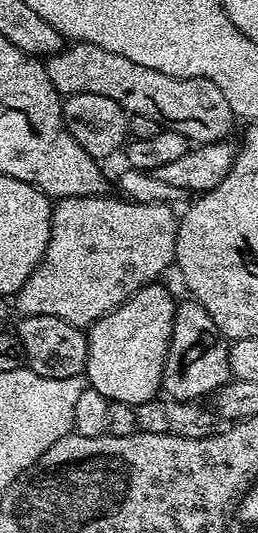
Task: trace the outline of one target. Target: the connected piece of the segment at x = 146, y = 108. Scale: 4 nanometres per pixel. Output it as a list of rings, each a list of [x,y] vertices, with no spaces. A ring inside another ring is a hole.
[[[75,41],[69,42],[57,55],[47,56],[46,66],[50,85],[54,85],[54,89],[62,97],[78,93],[98,93],[102,97],[110,97],[110,101],[118,101],[118,105],[122,105],[122,109],[129,115],[154,117],[161,120],[171,130],[182,133],[193,144],[219,143],[227,140],[228,134],[232,131],[234,116],[230,105],[226,97],[222,97],[222,89],[218,89],[218,85],[214,85],[214,81],[209,79],[170,77],[166,73],[158,73],[158,69],[146,69],[146,65],[134,65],[134,61],[128,60],[127,57],[118,57],[118,53],[110,53],[98,45]]]

